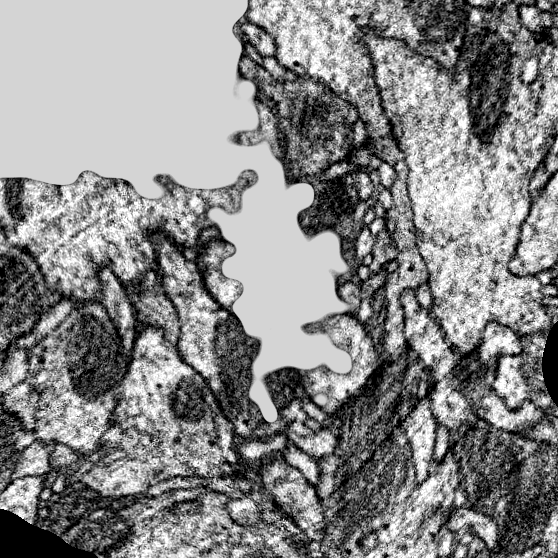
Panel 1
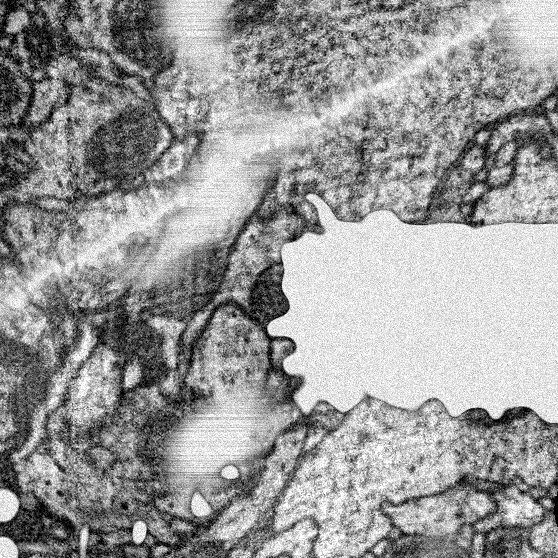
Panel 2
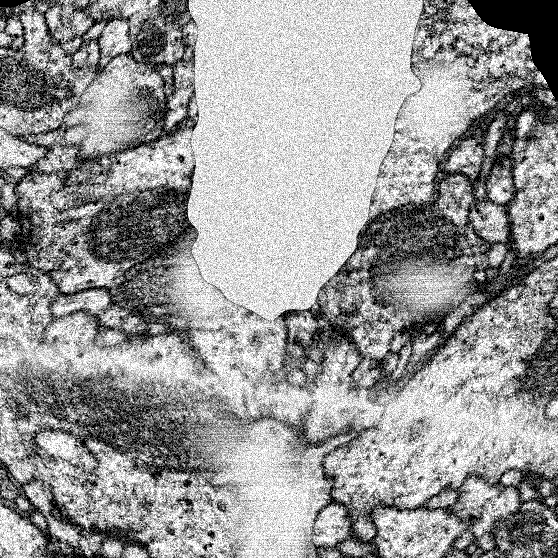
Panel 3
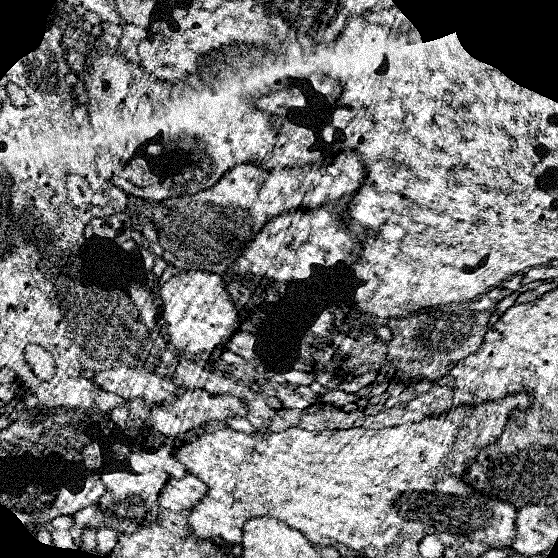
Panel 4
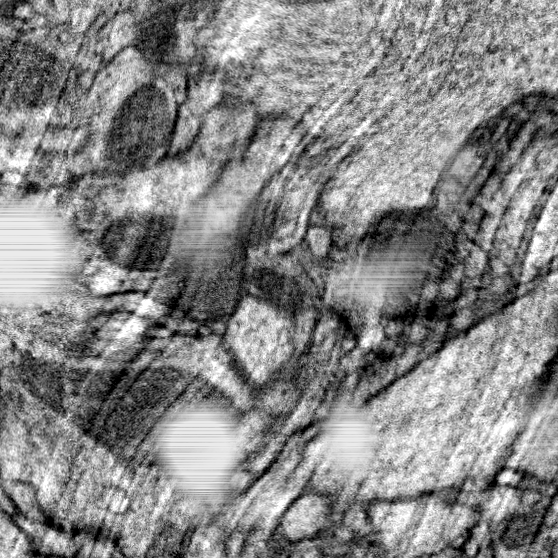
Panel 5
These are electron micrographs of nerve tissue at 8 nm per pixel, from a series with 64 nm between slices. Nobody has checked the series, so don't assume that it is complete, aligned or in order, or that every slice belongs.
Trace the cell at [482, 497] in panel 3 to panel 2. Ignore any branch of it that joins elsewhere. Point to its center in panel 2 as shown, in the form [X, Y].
[513, 508]

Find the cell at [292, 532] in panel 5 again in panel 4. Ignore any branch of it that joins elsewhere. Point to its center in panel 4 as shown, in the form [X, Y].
[181, 496]

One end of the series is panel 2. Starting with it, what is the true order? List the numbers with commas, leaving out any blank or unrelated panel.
2, 1, 4, 5, 3

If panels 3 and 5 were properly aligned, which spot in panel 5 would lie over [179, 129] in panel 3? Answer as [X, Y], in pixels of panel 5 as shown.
[189, 147]

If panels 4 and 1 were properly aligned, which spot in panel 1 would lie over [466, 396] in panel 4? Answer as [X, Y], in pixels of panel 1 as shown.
[371, 76]

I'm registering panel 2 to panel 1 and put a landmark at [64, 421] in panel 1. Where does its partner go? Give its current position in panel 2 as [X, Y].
[61, 146]

